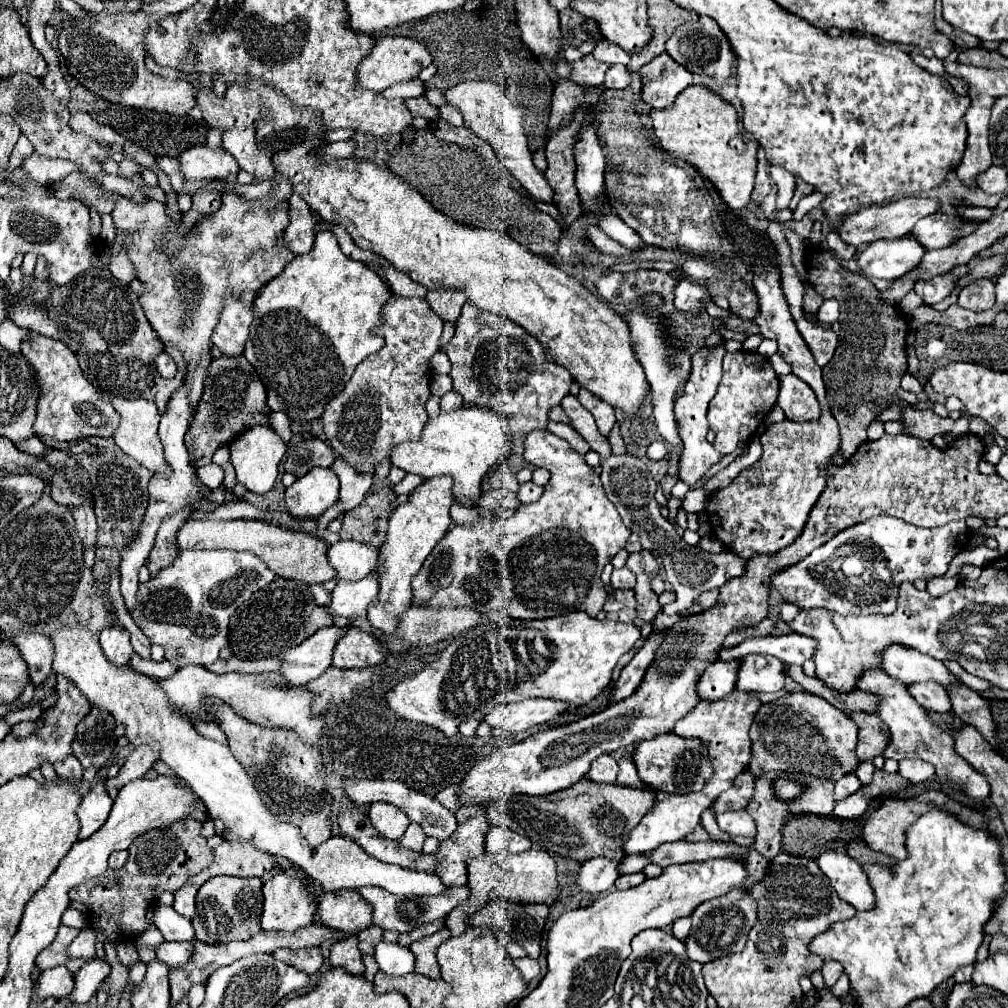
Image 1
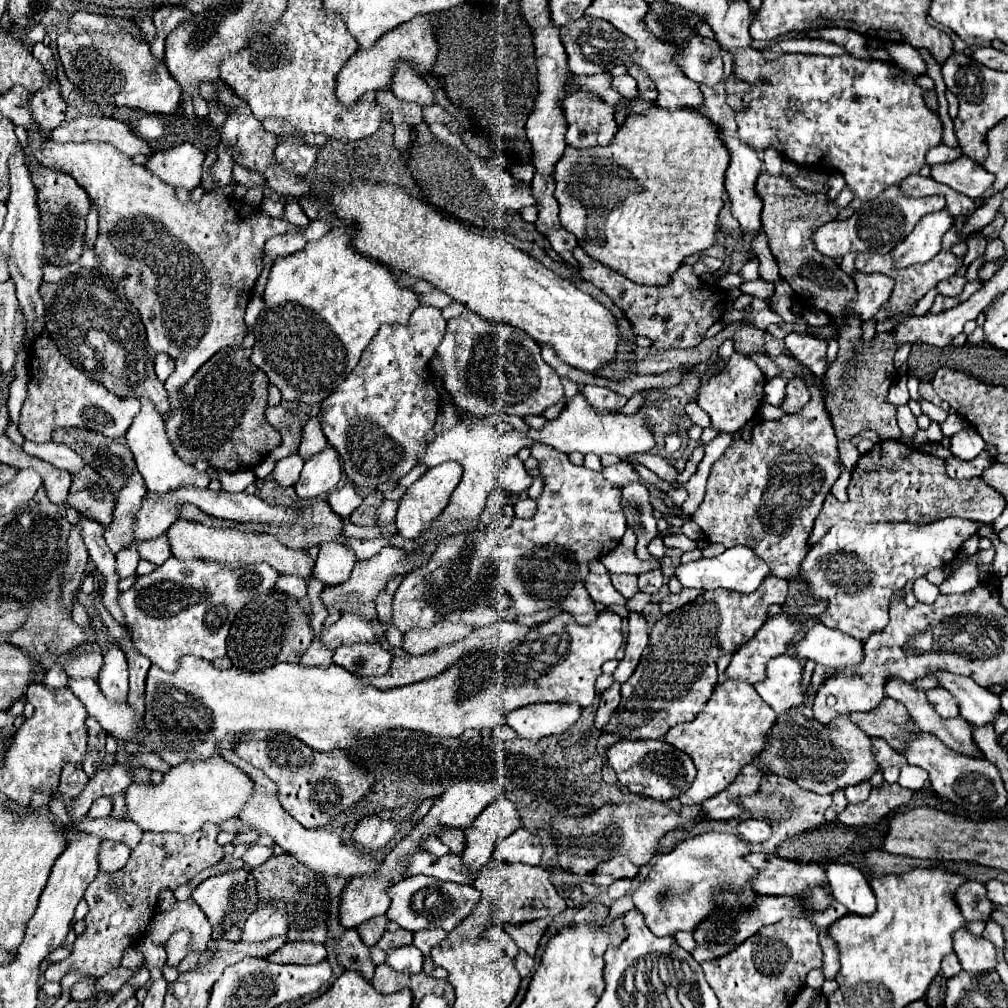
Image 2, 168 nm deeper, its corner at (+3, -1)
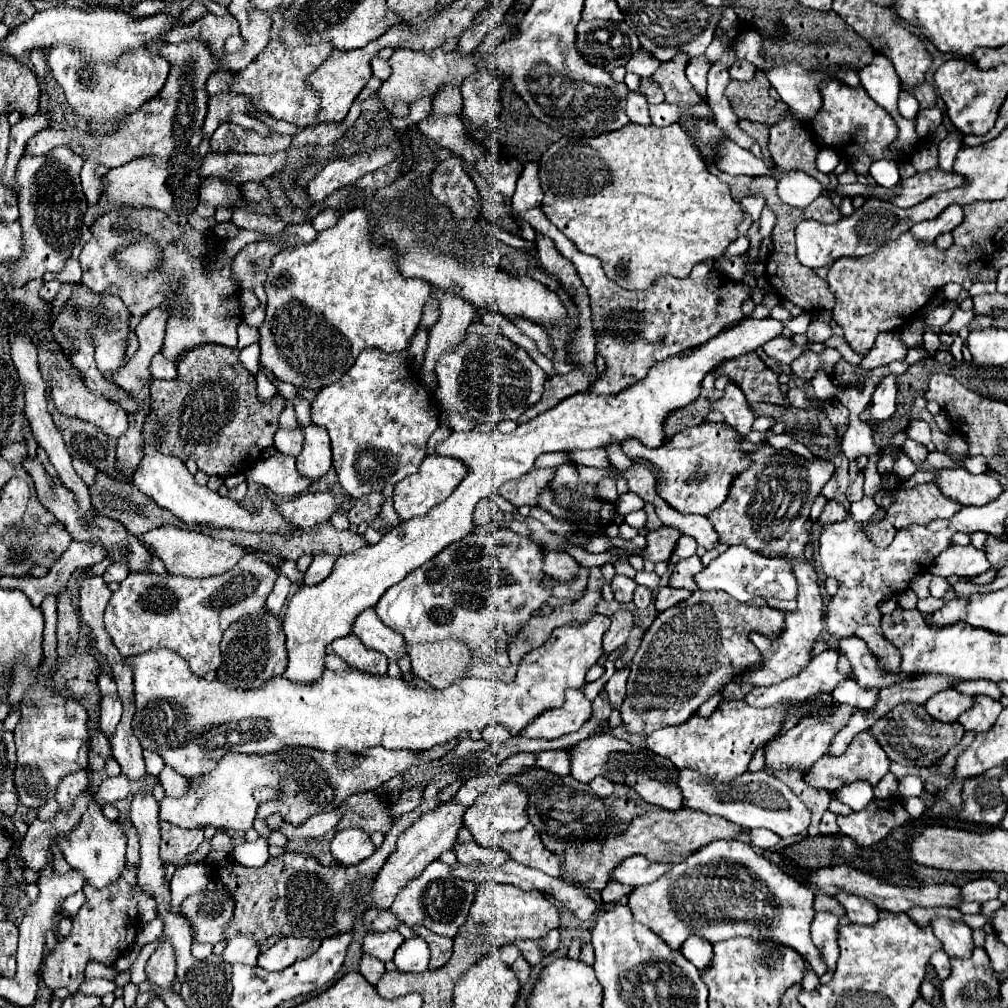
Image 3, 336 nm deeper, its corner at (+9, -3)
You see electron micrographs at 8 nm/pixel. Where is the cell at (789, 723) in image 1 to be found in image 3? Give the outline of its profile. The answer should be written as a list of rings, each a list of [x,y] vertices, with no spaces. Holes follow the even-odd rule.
[[[865,730],[859,732],[851,744],[847,746],[847,750],[839,756],[833,754],[823,754],[823,758],[819,762],[815,762],[809,770],[803,772],[803,782],[815,790],[825,790],[825,792],[835,792],[843,786],[849,786],[857,780],[867,780],[873,786],[889,772],[889,758],[883,752],[883,748],[877,744],[877,740]]]

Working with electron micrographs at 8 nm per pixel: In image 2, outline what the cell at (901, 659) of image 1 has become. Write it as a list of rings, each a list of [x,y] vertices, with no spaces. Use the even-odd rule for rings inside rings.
[[[949,672],[933,674],[939,678],[941,686],[959,700],[961,716],[971,726],[995,724],[995,718],[1003,712],[997,694],[993,694],[989,688],[981,688],[975,680],[969,680],[965,676],[955,676]]]

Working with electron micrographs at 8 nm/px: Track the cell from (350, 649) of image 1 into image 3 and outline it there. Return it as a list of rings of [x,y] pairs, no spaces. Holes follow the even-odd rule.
[[[343,636],[337,638],[331,644],[333,652],[345,660],[351,668],[357,668],[363,674],[371,674],[371,676],[383,676],[387,674],[387,658],[385,654],[379,654],[377,650],[371,650],[367,646],[363,646],[355,636]]]

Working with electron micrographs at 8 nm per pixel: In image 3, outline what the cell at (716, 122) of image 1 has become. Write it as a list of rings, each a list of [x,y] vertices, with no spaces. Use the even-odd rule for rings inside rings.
[[[629,122],[627,126],[613,130],[613,132],[605,132],[599,134],[595,138],[575,138],[575,136],[563,136],[561,140],[557,140],[555,144],[551,144],[545,154],[539,160],[541,170],[539,170],[539,178],[541,178],[541,188],[545,192],[543,198],[543,212],[547,212],[547,218],[571,240],[575,242],[575,246],[589,256],[597,256],[603,262],[603,268],[607,272],[607,276],[611,280],[615,280],[619,286],[627,288],[627,290],[651,290],[657,286],[659,276],[675,276],[675,278],[685,278],[691,268],[699,262],[705,260],[715,260],[723,254],[723,250],[727,248],[727,244],[731,240],[737,238],[737,224],[743,220],[743,212],[741,206],[731,198],[729,194],[729,186],[725,186],[717,176],[713,176],[709,172],[709,166],[703,158],[703,154],[697,150],[697,146],[691,142],[689,134],[675,122],[671,126],[665,128],[657,128],[653,124],[643,126],[643,124],[633,124]]]

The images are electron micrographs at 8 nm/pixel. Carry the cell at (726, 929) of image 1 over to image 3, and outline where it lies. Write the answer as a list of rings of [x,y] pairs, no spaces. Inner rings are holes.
[[[825,894],[815,896],[813,910],[815,910],[815,912],[831,912],[831,914],[835,914],[835,916],[839,916],[839,918],[845,916],[845,910],[843,910],[843,906],[839,906],[837,898],[835,898],[835,896],[825,896]]]

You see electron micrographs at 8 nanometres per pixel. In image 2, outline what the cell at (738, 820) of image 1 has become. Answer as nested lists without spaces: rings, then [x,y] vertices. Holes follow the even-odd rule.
[[[749,818],[737,826],[737,832],[743,840],[749,840],[749,844],[761,844],[771,838],[771,824],[761,818]]]

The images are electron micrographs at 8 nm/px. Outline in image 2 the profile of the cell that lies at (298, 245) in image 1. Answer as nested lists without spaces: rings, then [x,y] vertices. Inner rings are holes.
[[[287,232],[283,236],[273,236],[273,238],[269,238],[265,242],[265,248],[263,248],[263,264],[265,262],[273,262],[279,256],[295,254],[295,252],[303,250],[305,244],[307,244],[307,240],[305,240],[303,234]]]

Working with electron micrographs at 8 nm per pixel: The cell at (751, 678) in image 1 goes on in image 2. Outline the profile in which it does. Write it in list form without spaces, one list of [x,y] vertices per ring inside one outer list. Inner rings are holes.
[[[777,656],[767,666],[767,678],[755,684],[757,694],[777,712],[785,714],[787,710],[803,704],[807,688],[801,684],[803,664],[793,656]]]

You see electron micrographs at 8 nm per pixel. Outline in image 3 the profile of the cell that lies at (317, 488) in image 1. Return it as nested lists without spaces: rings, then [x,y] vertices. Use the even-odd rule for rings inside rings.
[[[311,424],[303,428],[305,432],[305,446],[303,452],[297,456],[297,470],[303,478],[319,482],[331,468],[331,442],[327,430]]]

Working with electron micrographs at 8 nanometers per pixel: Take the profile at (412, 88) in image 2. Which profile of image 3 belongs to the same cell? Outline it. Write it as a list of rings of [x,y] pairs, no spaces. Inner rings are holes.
[[[375,56],[375,58],[371,60],[371,68],[373,68],[373,76],[379,78],[379,80],[383,80],[383,82],[391,76],[391,66],[387,64],[387,60],[383,60],[383,58],[379,58],[379,56]]]

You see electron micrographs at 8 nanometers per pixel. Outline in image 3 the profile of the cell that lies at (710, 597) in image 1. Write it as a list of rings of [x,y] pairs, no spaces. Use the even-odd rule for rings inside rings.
[[[661,588],[655,596],[655,608],[657,612],[663,612],[667,608],[671,608],[673,604],[685,600],[689,594],[689,590],[675,590],[675,588]]]

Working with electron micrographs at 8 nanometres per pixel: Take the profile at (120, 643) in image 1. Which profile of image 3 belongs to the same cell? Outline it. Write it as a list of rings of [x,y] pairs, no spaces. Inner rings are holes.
[[[101,694],[101,732],[111,736],[115,732],[115,726],[121,720],[123,714],[123,702],[119,696],[111,696],[111,694]]]

